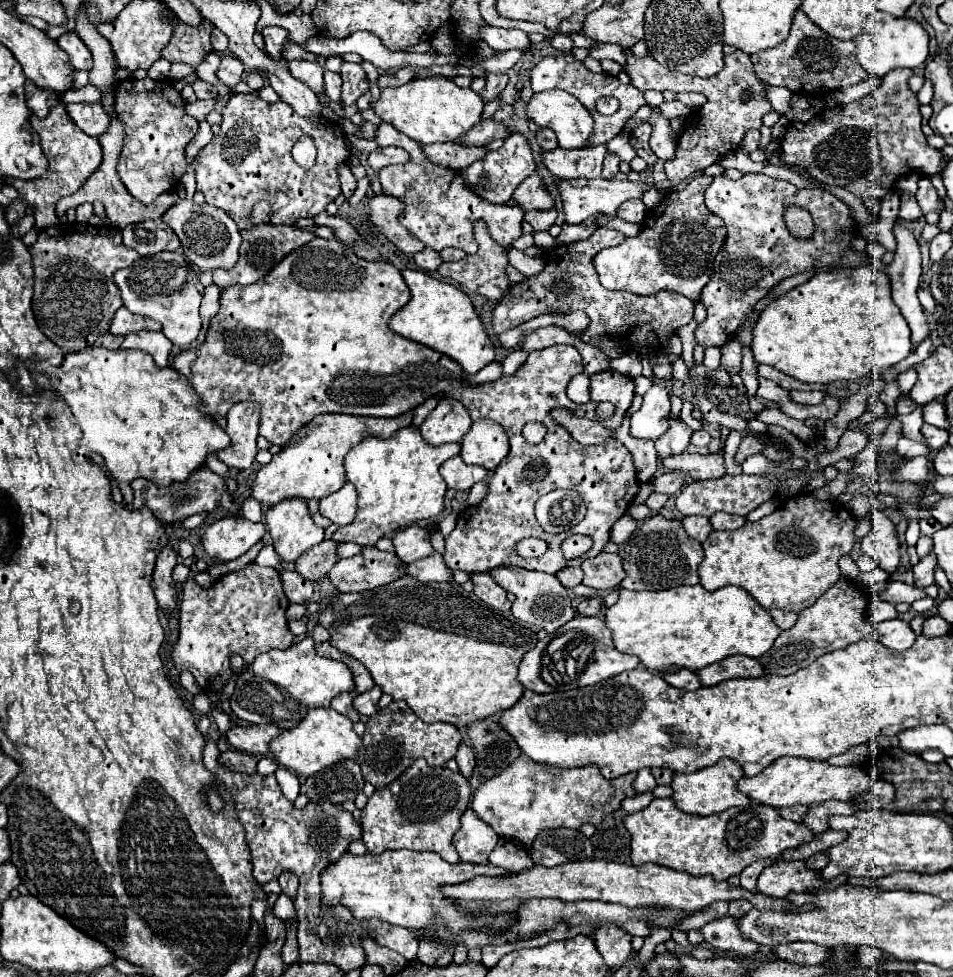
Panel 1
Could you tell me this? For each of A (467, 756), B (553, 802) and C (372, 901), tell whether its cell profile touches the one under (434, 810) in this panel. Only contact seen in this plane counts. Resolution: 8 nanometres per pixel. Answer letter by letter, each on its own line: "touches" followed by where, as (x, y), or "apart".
A: touches (463, 775)
B: touches (470, 797)
C: touches (417, 851)

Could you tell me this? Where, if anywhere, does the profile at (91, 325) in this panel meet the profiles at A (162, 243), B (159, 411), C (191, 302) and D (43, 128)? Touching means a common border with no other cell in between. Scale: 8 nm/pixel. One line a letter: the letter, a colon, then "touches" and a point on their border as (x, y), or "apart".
A: touches (127, 246)
B: touches (79, 349)
C: touches (115, 282)
D: touches (48, 227)

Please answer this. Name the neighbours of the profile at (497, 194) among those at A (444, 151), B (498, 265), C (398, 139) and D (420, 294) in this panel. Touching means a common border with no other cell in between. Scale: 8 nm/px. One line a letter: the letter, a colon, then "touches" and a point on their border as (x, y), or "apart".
A: touches (475, 161)
B: apart
C: touches (478, 193)
D: apart

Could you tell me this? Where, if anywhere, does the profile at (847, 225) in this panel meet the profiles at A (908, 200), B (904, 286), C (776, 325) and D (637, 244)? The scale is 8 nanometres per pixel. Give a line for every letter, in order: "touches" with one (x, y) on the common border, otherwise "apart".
A: apart
B: apart
C: touches (852, 268)
D: touches (723, 240)

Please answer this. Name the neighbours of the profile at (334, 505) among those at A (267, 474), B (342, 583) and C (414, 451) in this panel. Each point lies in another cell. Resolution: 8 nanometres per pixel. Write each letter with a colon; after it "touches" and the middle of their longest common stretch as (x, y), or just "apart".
A: touches (333, 492)
B: apart
C: touches (356, 503)

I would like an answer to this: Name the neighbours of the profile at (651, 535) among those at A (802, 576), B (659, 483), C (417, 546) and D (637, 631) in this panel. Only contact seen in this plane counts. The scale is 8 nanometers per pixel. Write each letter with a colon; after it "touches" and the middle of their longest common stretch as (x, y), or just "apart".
A: touches (701, 562)
B: apart
C: apart
D: touches (659, 590)

